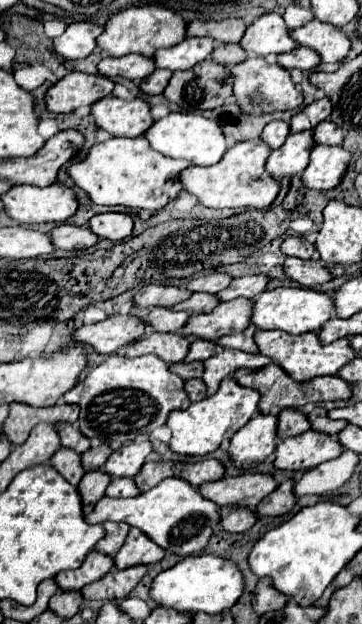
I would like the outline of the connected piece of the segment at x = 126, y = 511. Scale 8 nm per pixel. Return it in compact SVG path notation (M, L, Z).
M168 477L160 481L156 487L152 487L150 491L140 493L136 497L128 497L128 499L102 497L94 505L94 511L86 515L86 523L96 525L104 521L128 523L130 527L140 529L166 553L176 553L186 557L186 555L200 553L200 549L204 549L214 529L218 529L220 513L218 513L218 505L212 505L212 501L200 497L198 489L192 489L192 485L180 481L178 477Z

